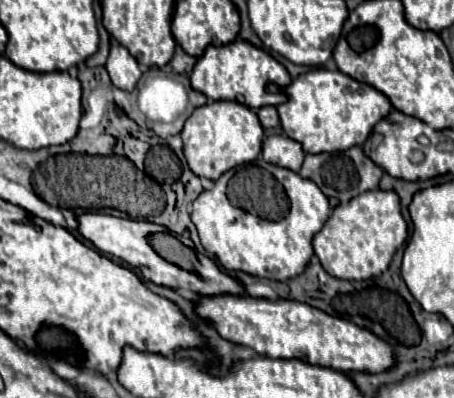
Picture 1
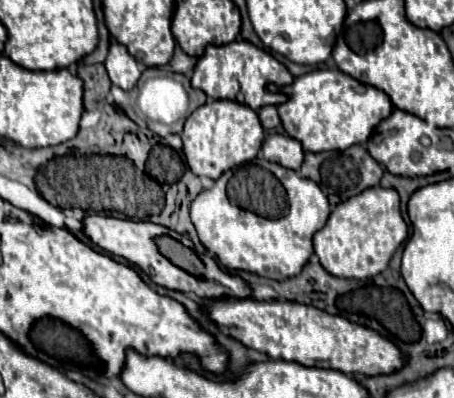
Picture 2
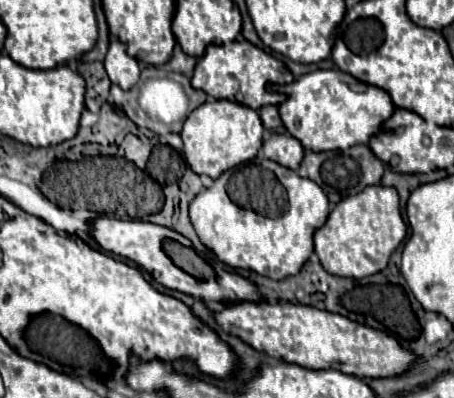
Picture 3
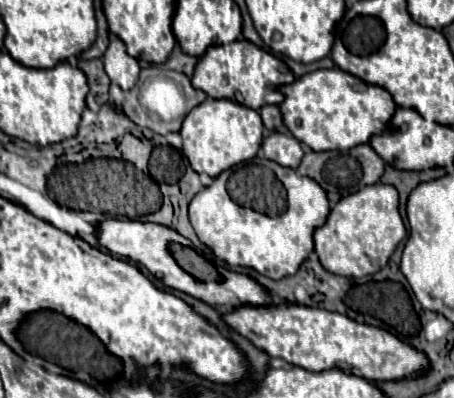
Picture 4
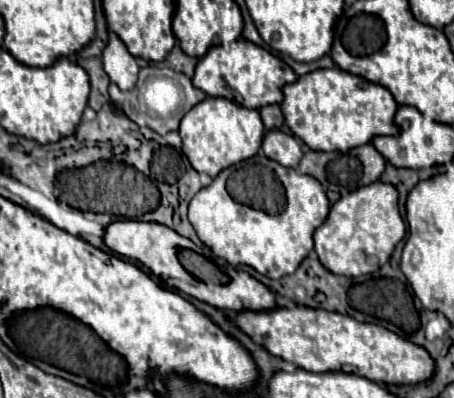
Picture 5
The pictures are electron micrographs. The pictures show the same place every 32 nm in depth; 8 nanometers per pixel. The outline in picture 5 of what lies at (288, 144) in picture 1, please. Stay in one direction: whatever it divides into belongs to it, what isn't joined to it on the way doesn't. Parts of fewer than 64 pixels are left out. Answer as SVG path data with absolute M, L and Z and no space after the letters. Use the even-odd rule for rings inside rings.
M270 130L264 136L262 150L270 160L276 160L282 166L296 168L302 158L302 146L292 134L284 134L280 130Z

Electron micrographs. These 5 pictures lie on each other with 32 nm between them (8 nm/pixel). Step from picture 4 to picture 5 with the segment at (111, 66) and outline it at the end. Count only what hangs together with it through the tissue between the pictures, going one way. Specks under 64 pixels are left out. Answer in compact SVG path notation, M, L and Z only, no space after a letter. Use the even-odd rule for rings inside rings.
M110 34L110 42L102 54L102 62L104 62L106 74L110 76L110 80L114 84L118 84L120 90L134 88L140 66L136 62L136 58L124 48L124 42L116 34Z

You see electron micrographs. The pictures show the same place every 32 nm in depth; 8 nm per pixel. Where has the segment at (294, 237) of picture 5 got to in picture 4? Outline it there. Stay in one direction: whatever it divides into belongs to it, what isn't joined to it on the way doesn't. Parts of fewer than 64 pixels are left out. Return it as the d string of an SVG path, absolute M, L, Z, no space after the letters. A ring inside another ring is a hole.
M262 158L262 166L274 170L278 180L284 184L288 192L288 210L276 218L254 212L252 208L238 206L226 192L226 183L232 169L225 171L214 180L212 186L204 188L190 202L190 222L200 238L220 260L230 266L252 268L258 274L264 274L272 280L280 280L284 276L296 274L300 264L314 250L312 234L320 228L330 212L326 192L308 176L298 176L296 170L284 168L272 160Z

